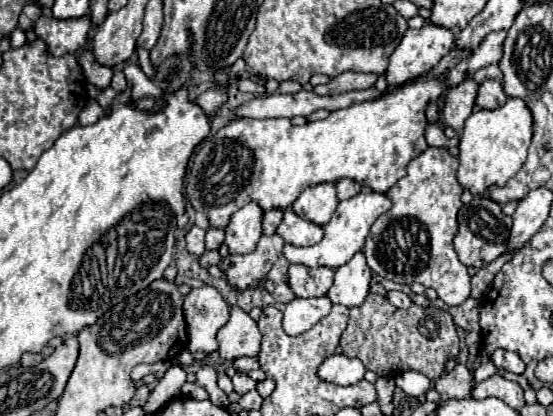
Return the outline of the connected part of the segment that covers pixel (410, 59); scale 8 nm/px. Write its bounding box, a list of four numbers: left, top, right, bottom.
[385,25,455,89]

